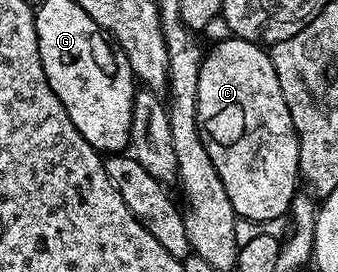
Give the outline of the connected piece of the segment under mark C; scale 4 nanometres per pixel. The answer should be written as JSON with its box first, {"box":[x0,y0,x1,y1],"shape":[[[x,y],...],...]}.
{"box":[196,36,300,222],"shape":[[[231,36],[215,43],[212,51],[200,59],[200,87],[196,101],[196,116],[200,119],[200,135],[206,152],[230,196],[237,218],[251,222],[269,222],[284,218],[292,209],[300,176],[300,137],[296,135],[293,117],[282,96],[278,76],[274,72],[272,55],[263,45],[245,38]]]}

